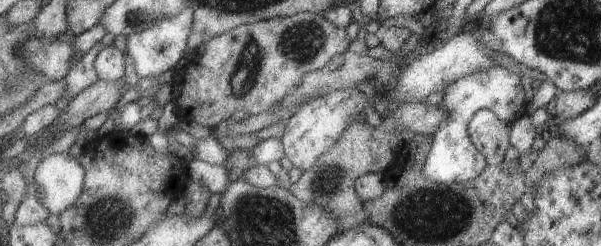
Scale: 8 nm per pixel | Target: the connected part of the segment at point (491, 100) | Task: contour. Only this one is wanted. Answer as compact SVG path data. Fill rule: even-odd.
M497 65L475 74L462 76L445 86L445 90L442 90L443 100L440 100L437 105L443 108L443 112L447 114L447 120L441 122L439 128L431 135L431 148L421 170L423 178L433 183L461 183L475 178L485 168L486 160L469 140L467 125L479 109L491 110L503 122L512 123L523 115L527 101L519 78L517 74Z

